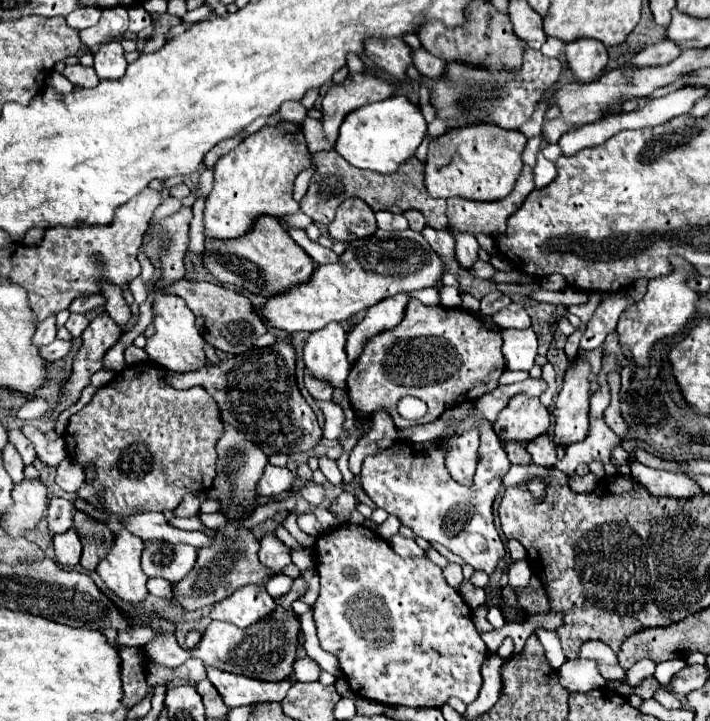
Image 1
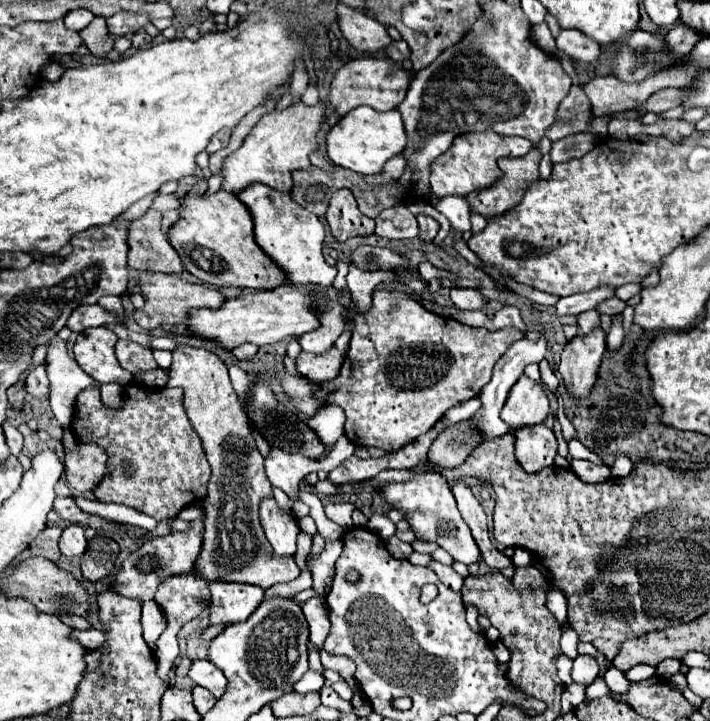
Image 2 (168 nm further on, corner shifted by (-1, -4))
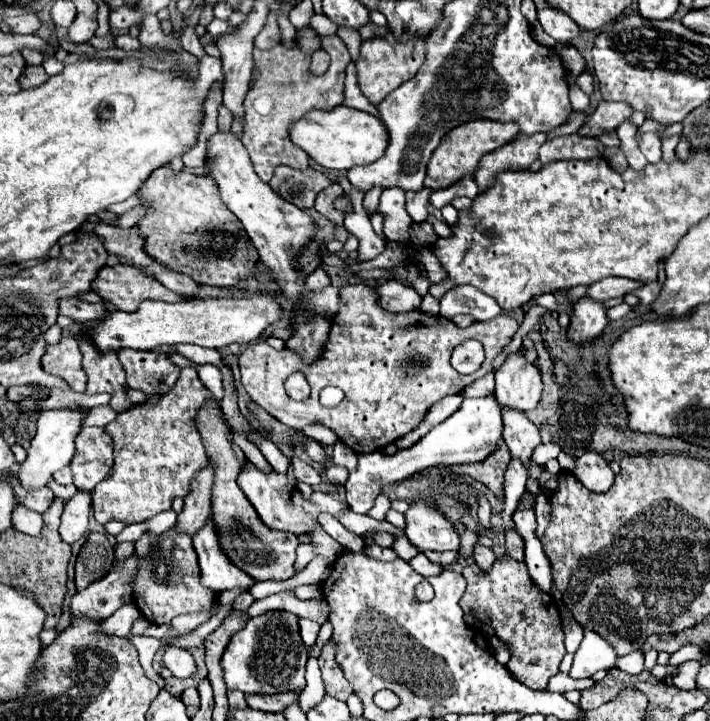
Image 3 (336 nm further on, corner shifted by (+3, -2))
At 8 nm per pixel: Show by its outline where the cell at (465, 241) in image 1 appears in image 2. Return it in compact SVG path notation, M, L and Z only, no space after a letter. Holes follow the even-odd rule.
M441 197L435 205L435 209L439 213L443 213L449 221L451 227L457 229L459 233L465 233L471 229L471 221L469 221L469 203L465 201L465 197Z

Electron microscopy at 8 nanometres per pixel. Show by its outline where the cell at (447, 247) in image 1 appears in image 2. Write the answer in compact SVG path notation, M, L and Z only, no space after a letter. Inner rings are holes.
M417 215L417 221L419 221L419 239L433 241L439 231L439 223L427 215Z

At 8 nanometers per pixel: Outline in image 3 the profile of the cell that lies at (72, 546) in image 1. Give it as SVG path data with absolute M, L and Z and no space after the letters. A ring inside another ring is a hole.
M77 491L65 503L65 511L61 515L61 527L59 527L59 535L65 543L73 545L83 537L89 523L89 507L91 507L89 491Z

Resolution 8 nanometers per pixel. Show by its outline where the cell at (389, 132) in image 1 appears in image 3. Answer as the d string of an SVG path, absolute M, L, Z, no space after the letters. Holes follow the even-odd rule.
M337 105L333 111L311 111L307 119L297 121L291 127L291 139L321 167L345 171L377 161L389 145L389 131L379 117L359 109Z

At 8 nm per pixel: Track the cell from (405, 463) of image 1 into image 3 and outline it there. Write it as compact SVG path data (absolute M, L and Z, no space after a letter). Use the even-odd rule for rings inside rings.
M421 495L405 511L405 535L419 551L457 551L461 537L433 495Z

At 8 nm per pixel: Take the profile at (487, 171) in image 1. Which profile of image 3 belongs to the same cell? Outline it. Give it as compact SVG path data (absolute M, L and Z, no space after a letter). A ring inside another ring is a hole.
M477 119L477 123L465 123L461 127L455 127L453 131L449 131L449 135L445 135L445 139L441 141L441 147L437 147L437 151L433 151L429 165L427 165L427 177L425 177L425 187L431 191L437 189L445 189L451 187L453 183L457 183L459 179L463 179L465 175L473 175L479 167L479 161L483 155L511 143L517 137L517 127L513 127L513 123L489 123L487 119Z

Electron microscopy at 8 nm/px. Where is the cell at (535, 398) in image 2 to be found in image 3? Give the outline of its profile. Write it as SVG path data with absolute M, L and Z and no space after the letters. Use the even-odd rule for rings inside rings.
M513 353L495 373L495 397L501 407L533 411L541 401L541 373L523 355Z

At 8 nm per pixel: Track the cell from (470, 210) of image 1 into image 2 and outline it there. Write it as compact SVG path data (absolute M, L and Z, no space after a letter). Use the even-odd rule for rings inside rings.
M533 147L525 157L505 157L497 161L497 165L503 171L501 181L489 189L481 189L477 193L469 193L467 201L471 205L471 211L481 213L483 217L491 219L495 215L501 215L517 205L525 193L525 185L539 179L539 161L541 151Z

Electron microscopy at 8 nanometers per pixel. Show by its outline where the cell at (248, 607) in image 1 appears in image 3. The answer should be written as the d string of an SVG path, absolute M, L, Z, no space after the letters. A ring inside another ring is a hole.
M205 523L205 527L193 537L193 547L199 555L203 587L209 587L215 593L223 593L231 589L247 591L255 585L255 579L249 579L249 575L245 575L241 569L231 567L231 563L225 559L211 523Z

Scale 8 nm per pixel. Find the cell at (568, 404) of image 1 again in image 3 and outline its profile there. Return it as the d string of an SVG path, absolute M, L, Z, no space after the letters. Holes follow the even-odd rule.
M579 299L573 305L567 339L575 347L581 347L581 345L593 341L597 335L601 335L607 323L609 323L609 319L605 315L603 303L593 303L591 299Z

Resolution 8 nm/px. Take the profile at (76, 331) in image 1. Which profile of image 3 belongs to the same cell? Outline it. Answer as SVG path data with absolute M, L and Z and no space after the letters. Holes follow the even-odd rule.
M63 299L59 303L59 313L71 317L75 323L87 325L107 317L107 301L87 303L83 299Z

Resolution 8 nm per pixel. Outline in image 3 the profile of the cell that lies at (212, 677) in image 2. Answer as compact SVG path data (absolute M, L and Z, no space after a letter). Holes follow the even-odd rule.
M169 647L163 655L163 663L179 679L185 679L185 677L191 677L191 675L197 673L197 665L195 665L193 655L187 649L181 649L181 647Z

